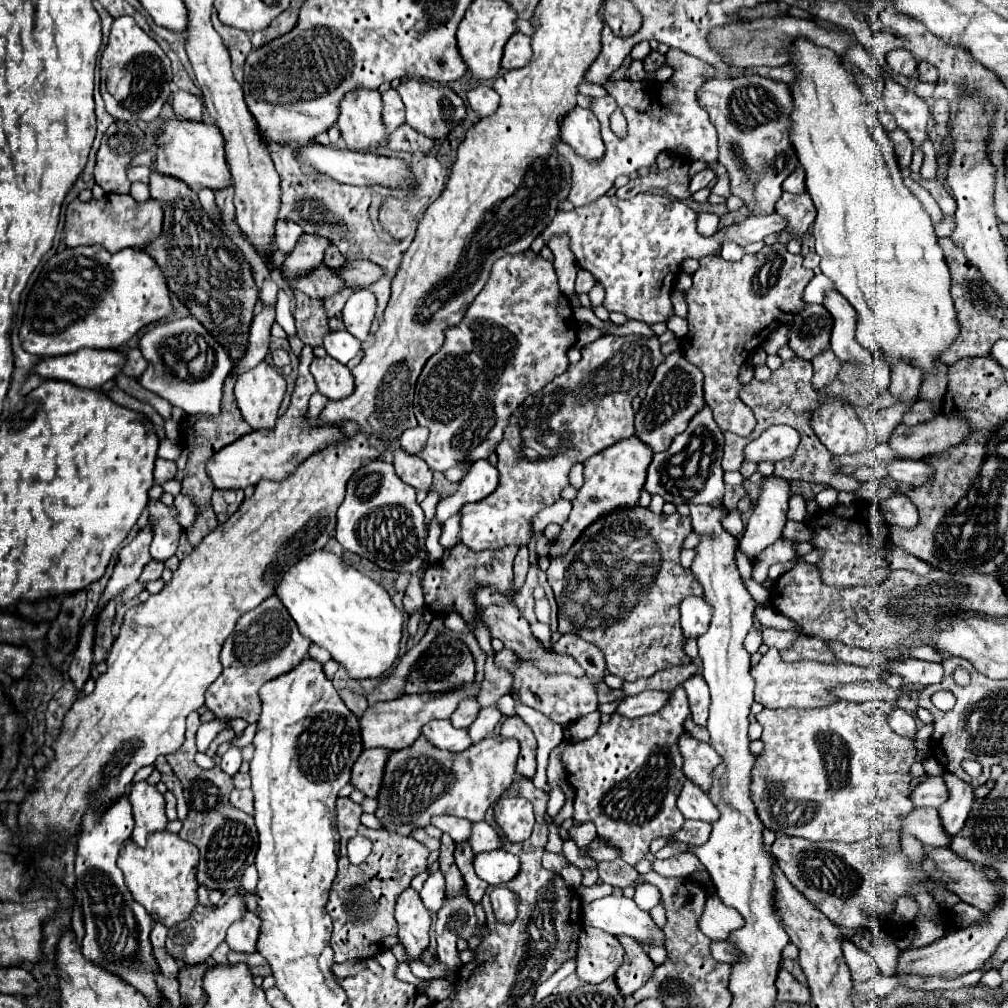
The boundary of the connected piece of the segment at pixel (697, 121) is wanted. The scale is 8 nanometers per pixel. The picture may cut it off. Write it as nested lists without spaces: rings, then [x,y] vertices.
[[[669,49],[665,53],[665,59],[675,71],[671,79],[667,79],[665,83],[649,83],[651,93],[653,93],[649,109],[647,111],[637,111],[631,107],[623,109],[623,115],[627,119],[625,137],[617,137],[609,127],[611,113],[617,109],[615,99],[611,95],[601,97],[601,99],[591,99],[591,107],[593,107],[595,117],[601,123],[601,135],[605,143],[605,155],[601,159],[587,161],[585,157],[577,155],[573,147],[569,147],[563,139],[555,141],[557,153],[561,153],[571,163],[569,201],[575,207],[595,203],[599,197],[603,197],[613,187],[619,175],[635,173],[639,167],[651,167],[657,155],[663,151],[671,151],[673,155],[685,157],[689,161],[705,161],[705,163],[717,161],[717,131],[711,125],[707,113],[703,109],[697,109],[697,99],[695,99],[697,89],[705,81],[717,77],[717,69],[697,57],[685,55],[681,49]]]

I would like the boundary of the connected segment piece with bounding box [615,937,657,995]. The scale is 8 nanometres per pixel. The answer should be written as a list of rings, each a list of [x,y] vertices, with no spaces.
[[[619,937],[619,941],[625,949],[625,959],[615,973],[615,979],[623,995],[633,995],[653,975],[657,965],[649,959],[645,949],[637,941],[629,937]]]

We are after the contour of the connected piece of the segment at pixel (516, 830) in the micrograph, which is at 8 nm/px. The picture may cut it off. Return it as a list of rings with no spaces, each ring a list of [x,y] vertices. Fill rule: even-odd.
[[[523,797],[499,799],[493,817],[507,841],[525,841],[527,831],[533,831],[533,805]]]

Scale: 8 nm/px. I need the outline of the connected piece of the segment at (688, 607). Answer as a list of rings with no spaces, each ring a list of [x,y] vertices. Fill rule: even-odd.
[[[689,595],[681,601],[681,629],[683,635],[699,637],[707,631],[713,617],[713,607],[705,601],[705,597]]]

